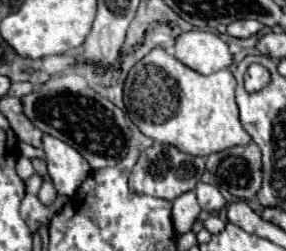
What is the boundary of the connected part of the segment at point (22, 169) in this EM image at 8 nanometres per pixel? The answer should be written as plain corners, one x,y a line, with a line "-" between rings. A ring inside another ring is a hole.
21,156
21,158
17,160
17,174
19,174
19,178
21,178
21,180
29,180
29,178
33,176
33,172
35,172
35,170
33,170
31,160

